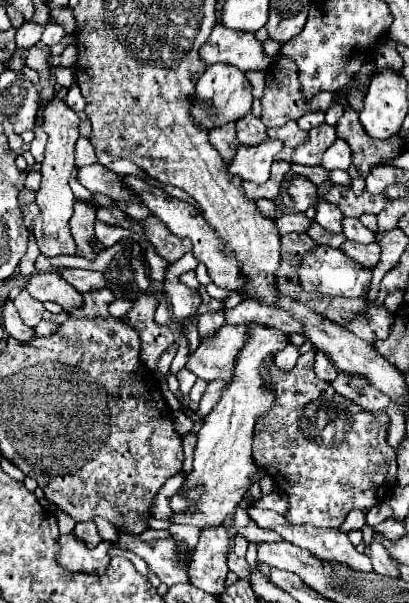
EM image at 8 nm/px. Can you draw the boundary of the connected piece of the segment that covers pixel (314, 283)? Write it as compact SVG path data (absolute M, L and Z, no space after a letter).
M315 246L303 256L299 264L299 276L301 276L303 290L323 290L323 294L327 296L357 298L357 296L363 296L363 290L371 280L371 270L353 262L341 250L335 250L331 246Z

